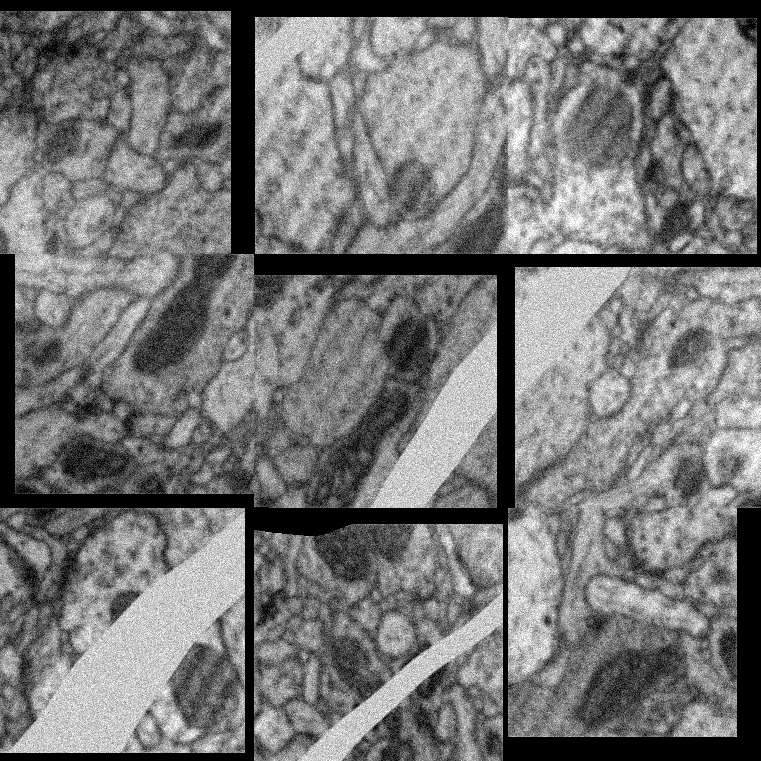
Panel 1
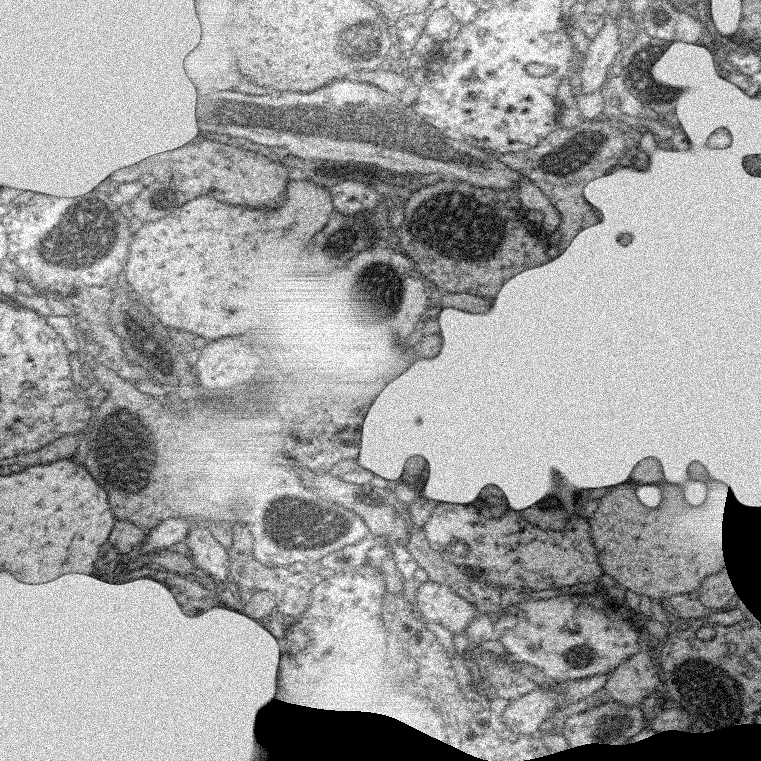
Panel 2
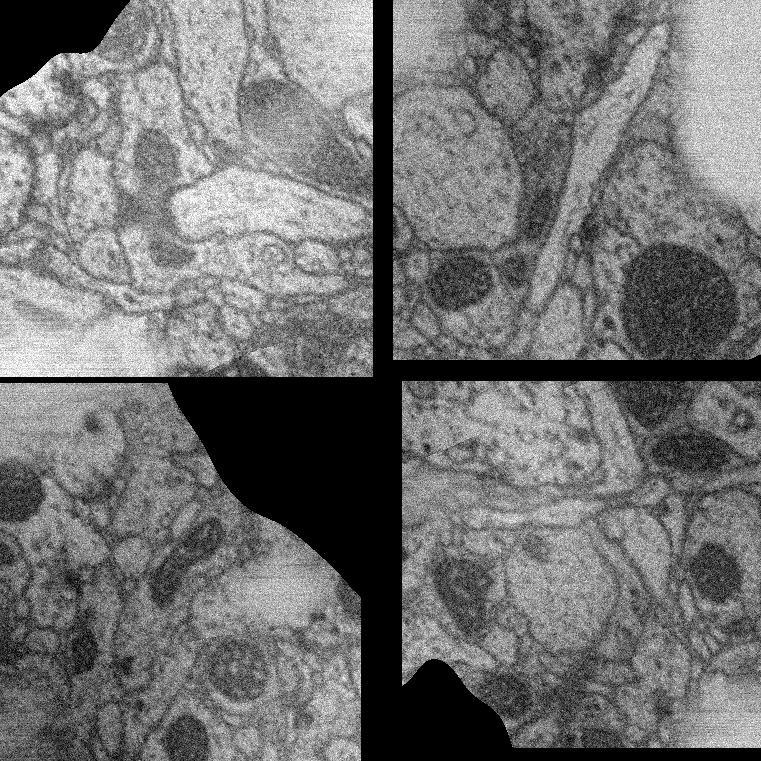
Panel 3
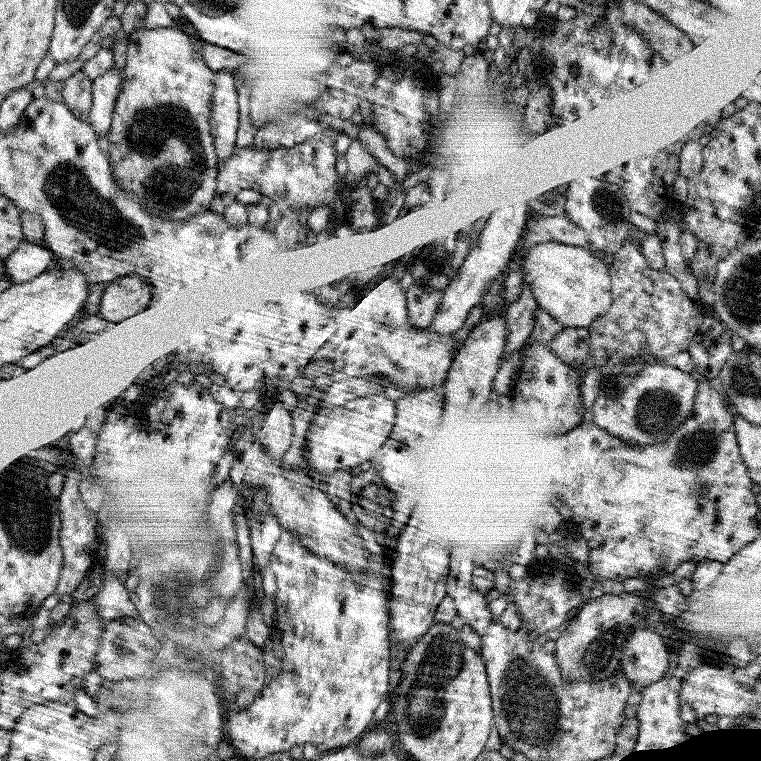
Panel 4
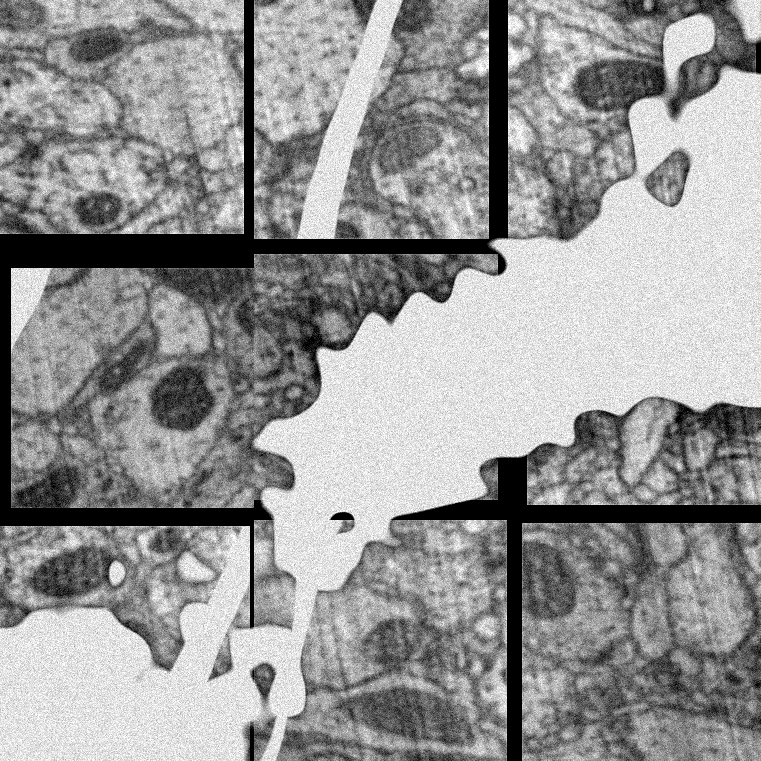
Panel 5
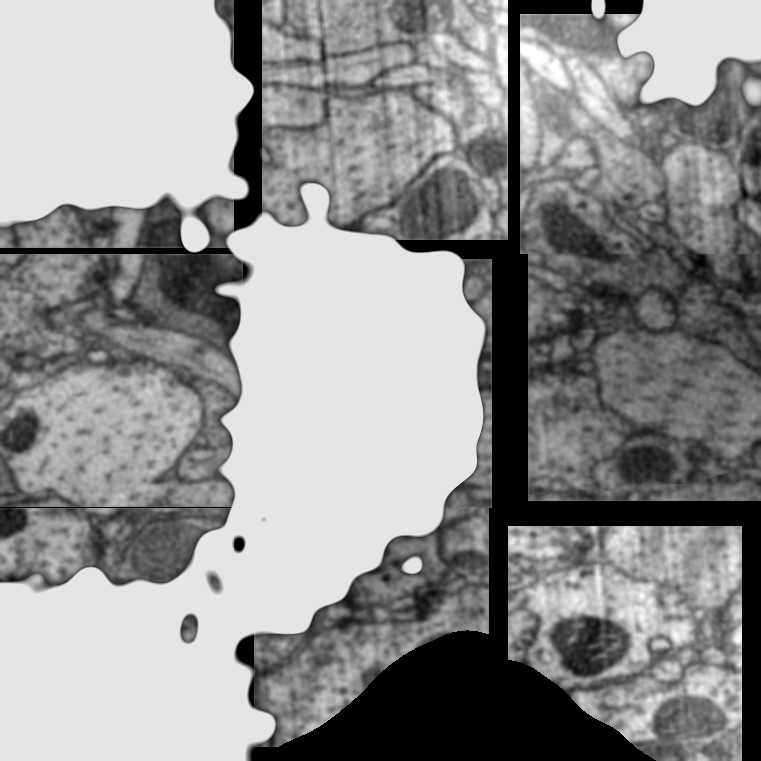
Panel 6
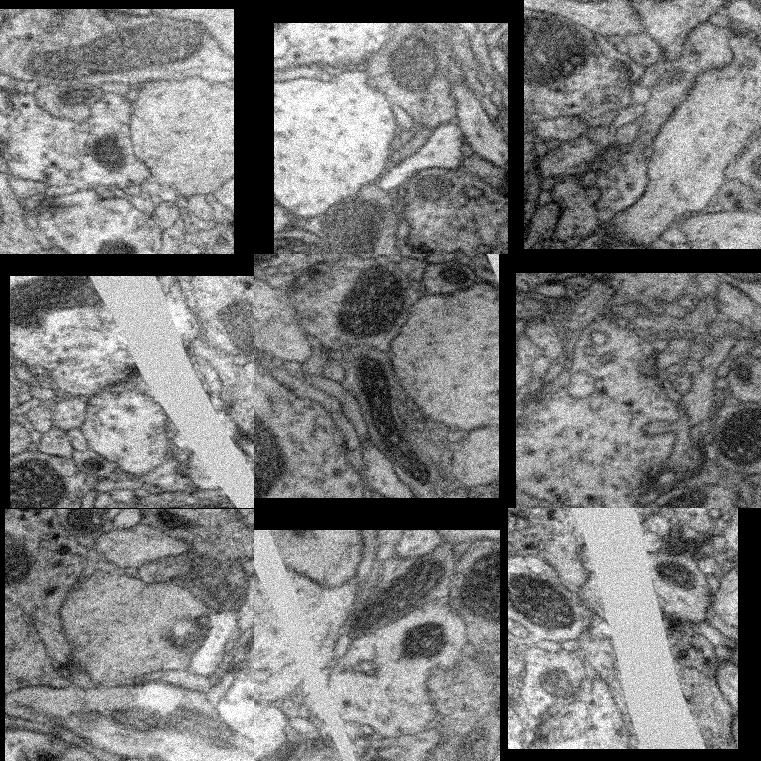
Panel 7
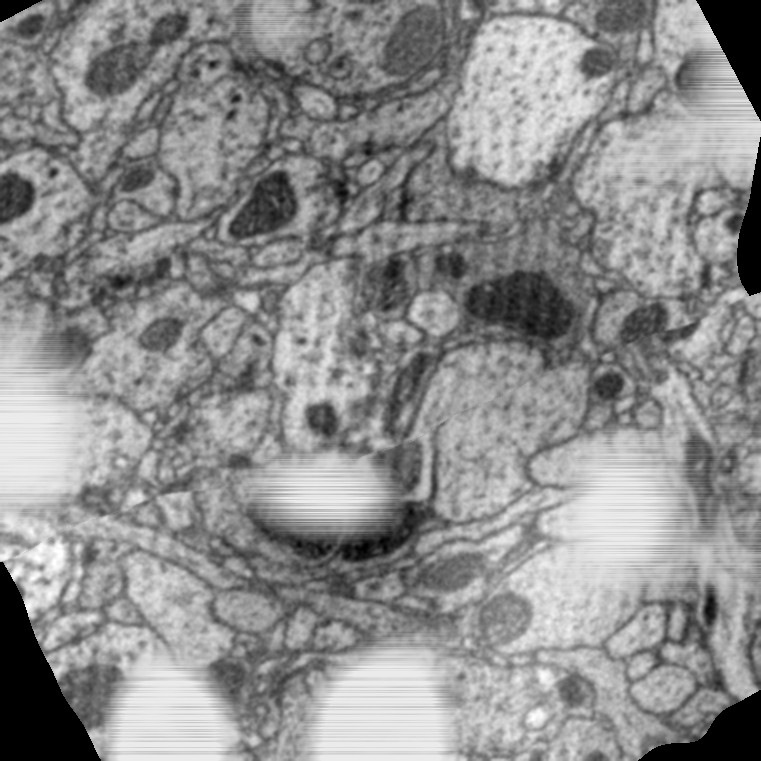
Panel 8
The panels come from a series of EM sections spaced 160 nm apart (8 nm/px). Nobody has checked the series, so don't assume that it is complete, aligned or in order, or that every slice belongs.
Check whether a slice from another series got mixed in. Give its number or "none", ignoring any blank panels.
4

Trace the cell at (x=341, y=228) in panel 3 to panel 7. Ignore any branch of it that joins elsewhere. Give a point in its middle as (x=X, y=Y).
(x=708, y=131)

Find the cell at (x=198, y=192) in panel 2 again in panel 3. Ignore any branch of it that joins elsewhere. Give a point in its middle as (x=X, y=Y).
(x=722, y=556)

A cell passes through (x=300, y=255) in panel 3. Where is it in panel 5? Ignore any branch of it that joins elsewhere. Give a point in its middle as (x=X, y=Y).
(x=541, y=700)

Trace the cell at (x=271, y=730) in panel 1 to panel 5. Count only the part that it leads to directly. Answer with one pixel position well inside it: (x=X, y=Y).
(x=700, y=449)

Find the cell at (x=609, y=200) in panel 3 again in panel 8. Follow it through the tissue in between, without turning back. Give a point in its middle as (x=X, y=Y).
(x=638, y=179)

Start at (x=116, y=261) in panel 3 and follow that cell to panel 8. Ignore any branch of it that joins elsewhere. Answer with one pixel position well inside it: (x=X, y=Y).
(x=249, y=613)

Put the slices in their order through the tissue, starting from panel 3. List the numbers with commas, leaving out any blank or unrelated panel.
3, 7, 2, 5, 8, 6, 1

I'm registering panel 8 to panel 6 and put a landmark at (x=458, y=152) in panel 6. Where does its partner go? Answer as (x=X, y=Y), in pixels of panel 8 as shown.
(x=408, y=509)

